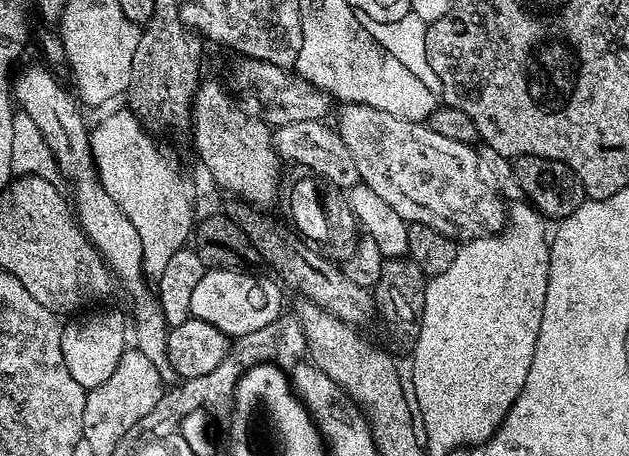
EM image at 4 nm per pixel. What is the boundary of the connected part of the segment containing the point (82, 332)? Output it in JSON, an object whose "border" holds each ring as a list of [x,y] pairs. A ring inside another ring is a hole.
{"border":[[[98,308],[79,314],[76,317],[78,319],[70,323],[65,322],[60,333],[62,340],[59,348],[62,349],[62,359],[66,364],[67,372],[78,385],[82,385],[85,391],[102,385],[102,382],[114,373],[122,353],[128,347],[126,343],[127,316],[124,317],[118,309]]]}

